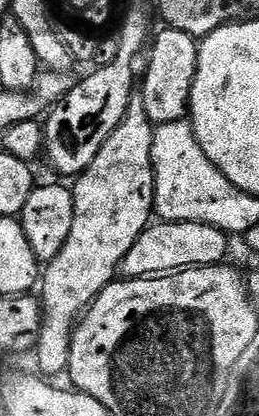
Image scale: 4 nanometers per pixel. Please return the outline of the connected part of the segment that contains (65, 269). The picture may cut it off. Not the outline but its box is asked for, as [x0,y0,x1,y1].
[34,95,154,379]

